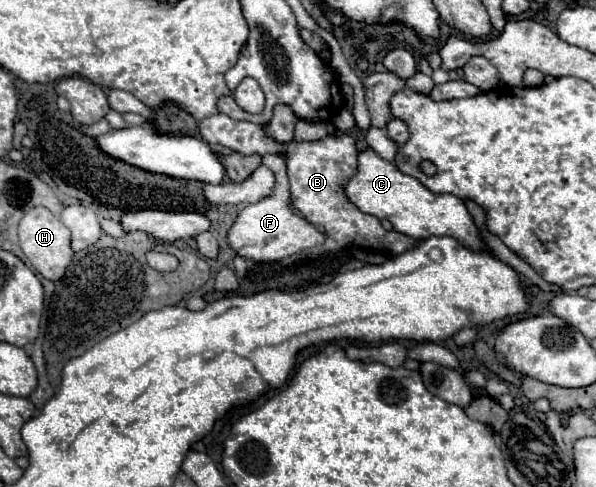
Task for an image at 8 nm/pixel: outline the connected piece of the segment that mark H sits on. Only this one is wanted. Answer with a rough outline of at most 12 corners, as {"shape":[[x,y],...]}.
{"shape":[[47,207],[17,225],[29,267],[59,281],[71,263],[71,233]]}

